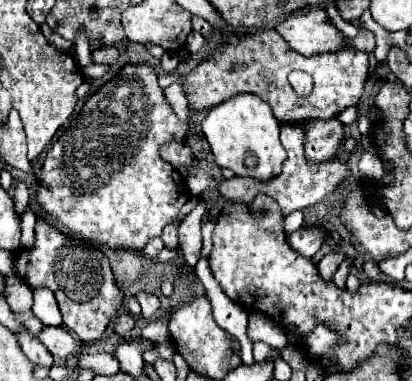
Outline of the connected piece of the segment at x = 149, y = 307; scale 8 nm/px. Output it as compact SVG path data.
M138 292L136 298L138 298L140 306L142 306L142 316L144 316L144 318L152 318L152 316L160 310L160 300L158 300L158 296L148 294L148 292Z

